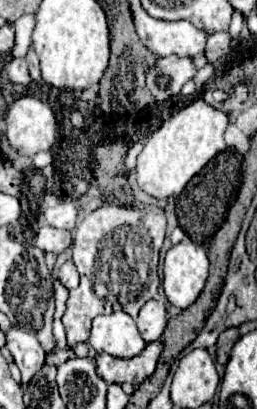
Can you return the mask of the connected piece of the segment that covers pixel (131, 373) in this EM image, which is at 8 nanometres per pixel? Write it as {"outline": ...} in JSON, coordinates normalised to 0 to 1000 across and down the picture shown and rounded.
{"outline":[[[603,834],[564,848],[564,858],[518,878],[455,878],[416,863],[377,868],[377,912],[416,936],[510,936],[541,941],[603,907],[634,839]]]}

